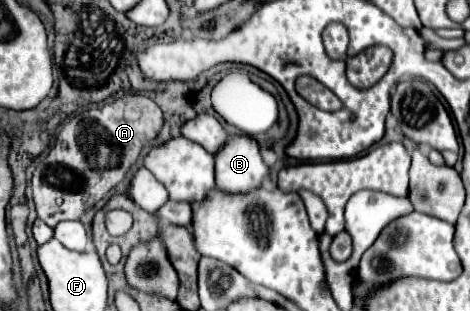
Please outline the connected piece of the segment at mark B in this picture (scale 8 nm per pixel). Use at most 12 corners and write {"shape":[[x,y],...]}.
{"shape":[[233,135],[215,153],[215,185],[261,187],[269,175],[259,145]]}

